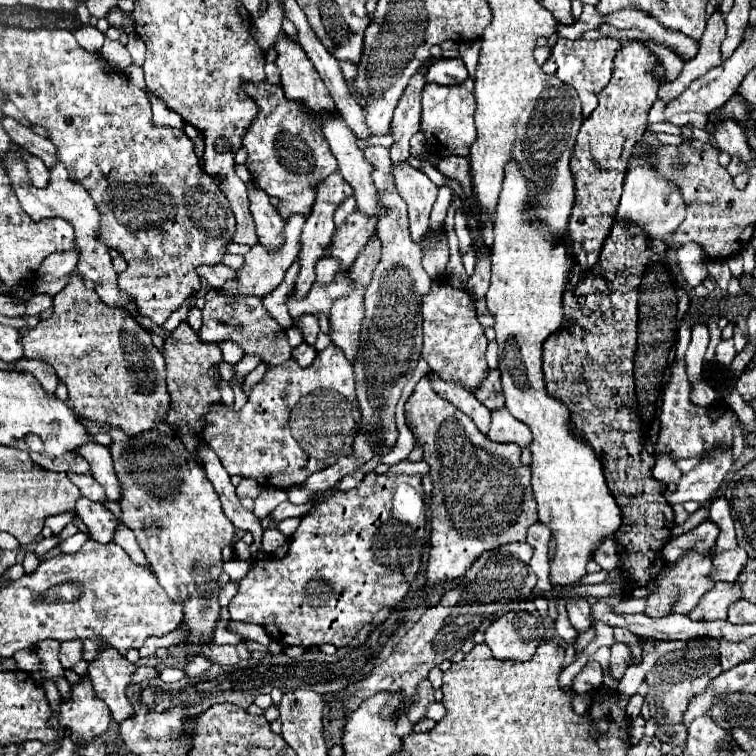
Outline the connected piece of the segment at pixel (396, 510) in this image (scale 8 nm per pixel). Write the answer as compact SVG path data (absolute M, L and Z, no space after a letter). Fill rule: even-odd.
M402 460L390 466L386 474L366 474L366 478L352 490L336 492L332 498L316 504L300 522L290 538L290 548L282 560L256 560L250 572L240 580L236 596L230 600L228 610L232 620L254 622L266 628L268 636L282 646L320 646L334 644L336 648L348 646L354 636L372 622L380 608L394 606L414 580L424 540L426 508L422 476L428 474L426 462ZM418 530L418 552L414 544L408 548L410 534Z

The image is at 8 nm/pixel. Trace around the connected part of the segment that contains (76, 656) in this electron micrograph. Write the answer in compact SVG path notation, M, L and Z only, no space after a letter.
M66 640L60 644L60 662L66 670L82 660L82 642L80 640Z

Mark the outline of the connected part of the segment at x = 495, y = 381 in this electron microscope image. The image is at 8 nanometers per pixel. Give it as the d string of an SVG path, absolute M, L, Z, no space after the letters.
M490 370L488 380L484 380L484 388L480 388L480 392L476 392L476 398L478 398L488 410L498 410L498 408L504 406L500 370Z

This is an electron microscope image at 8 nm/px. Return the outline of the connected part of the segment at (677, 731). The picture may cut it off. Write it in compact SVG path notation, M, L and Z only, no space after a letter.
M700 638L686 642L682 650L672 650L658 658L656 666L646 674L646 682L650 684L650 692L646 700L650 704L650 714L658 722L658 740L670 742L676 748L684 746L686 728L682 724L684 708L688 706L690 698L700 694L712 678L718 676L716 672L716 658L718 656L718 640L716 638Z

